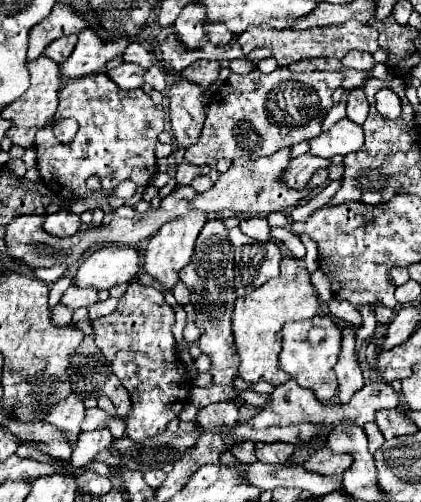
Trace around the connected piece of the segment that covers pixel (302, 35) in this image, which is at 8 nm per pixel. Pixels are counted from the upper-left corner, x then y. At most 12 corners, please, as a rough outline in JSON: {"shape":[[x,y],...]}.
{"shape":[[363,22],[301,30],[253,26],[239,36],[245,54],[269,48],[279,66],[349,50],[375,52]]}

